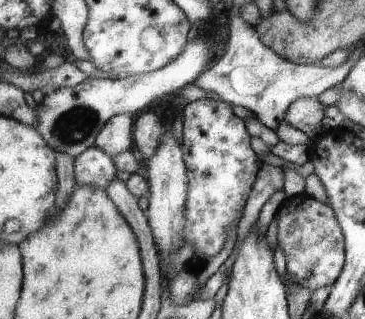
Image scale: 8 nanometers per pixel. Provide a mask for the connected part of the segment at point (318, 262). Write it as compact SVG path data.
M303 192L287 197L276 216L277 240L287 256L286 272L289 276L297 278L297 284L309 290L332 285L346 261L345 236L333 208Z

